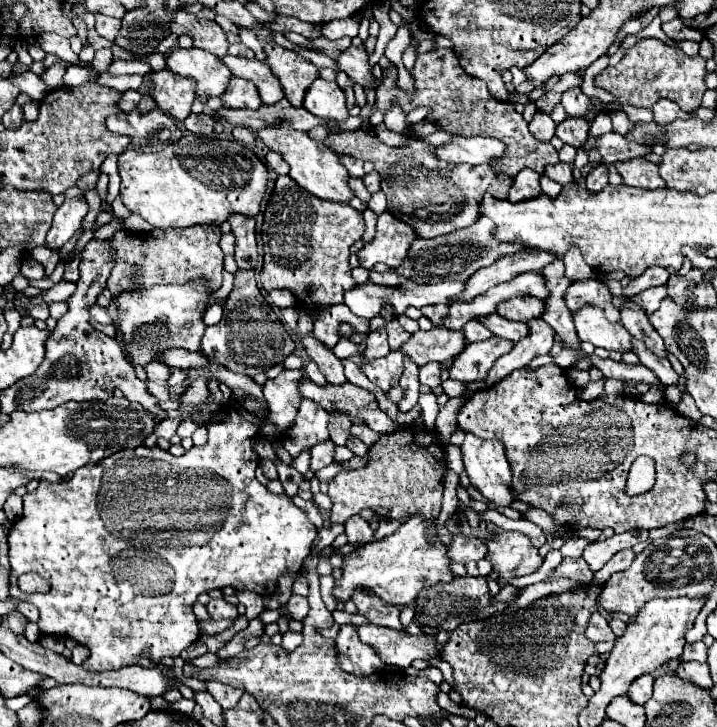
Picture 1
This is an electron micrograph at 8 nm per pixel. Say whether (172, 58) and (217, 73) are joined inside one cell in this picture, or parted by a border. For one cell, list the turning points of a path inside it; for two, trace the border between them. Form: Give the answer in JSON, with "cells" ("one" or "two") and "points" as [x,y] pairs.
{"cells":"one","points":[[195,70]]}

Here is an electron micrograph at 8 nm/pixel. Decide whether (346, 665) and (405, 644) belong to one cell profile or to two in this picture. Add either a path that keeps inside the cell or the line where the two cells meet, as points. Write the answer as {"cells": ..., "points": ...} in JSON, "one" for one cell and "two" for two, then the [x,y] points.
{"cells":"two","points":[[358,626],[358,635],[362,643],[366,643],[367,645],[373,647],[375,653],[379,655],[381,661],[385,663],[387,668]]}

